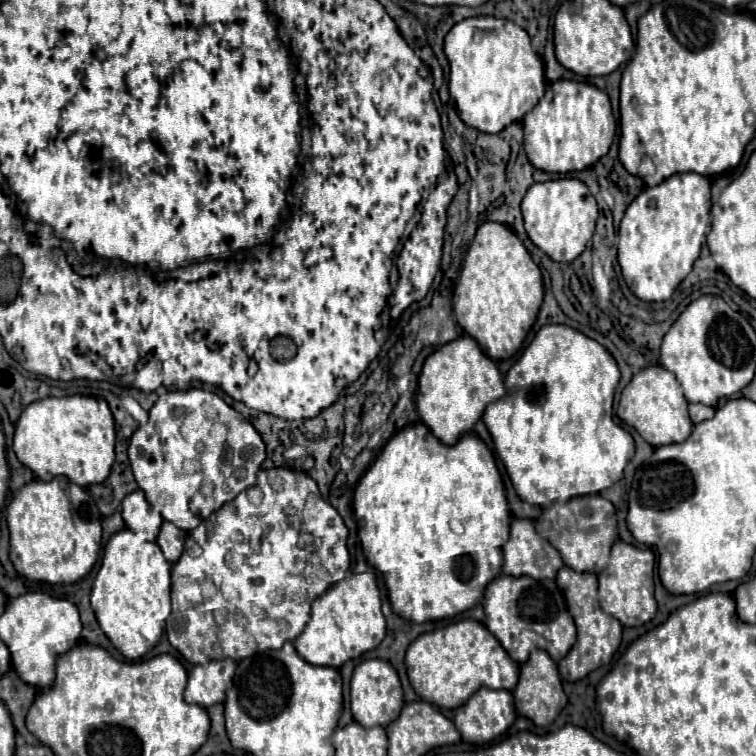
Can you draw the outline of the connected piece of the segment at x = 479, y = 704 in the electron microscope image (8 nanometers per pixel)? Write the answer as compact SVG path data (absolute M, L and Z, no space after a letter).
M477 690L467 704L455 710L455 726L469 744L485 744L501 736L515 720L513 696L509 690Z

